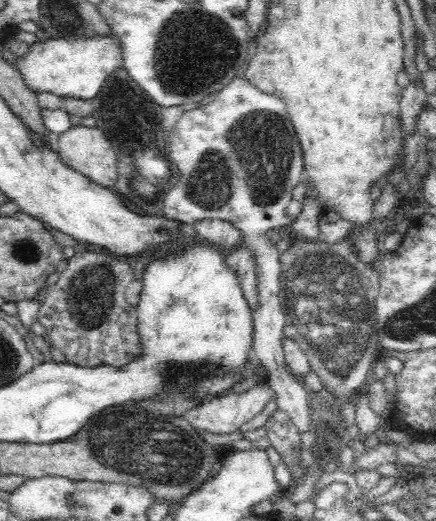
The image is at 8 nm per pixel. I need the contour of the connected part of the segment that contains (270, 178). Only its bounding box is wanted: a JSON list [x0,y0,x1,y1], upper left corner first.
[162,76,317,433]

